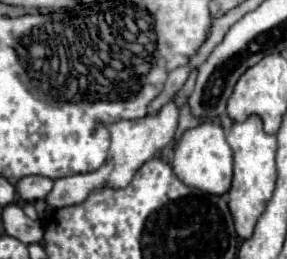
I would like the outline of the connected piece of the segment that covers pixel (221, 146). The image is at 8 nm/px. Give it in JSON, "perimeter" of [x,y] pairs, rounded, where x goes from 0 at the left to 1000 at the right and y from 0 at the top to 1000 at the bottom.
{"perimeter":[[[697,471],[690,486],[648,502],[613,564],[599,649],[606,672],[655,718],[732,749],[787,749],[808,703],[808,579],[787,548],[780,494],[753,471]]]}

